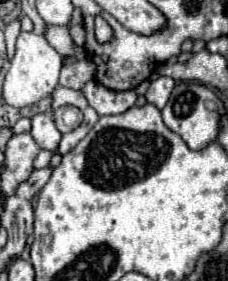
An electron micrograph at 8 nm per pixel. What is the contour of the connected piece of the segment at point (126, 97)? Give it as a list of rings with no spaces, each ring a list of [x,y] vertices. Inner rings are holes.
[[[96,81],[86,83],[82,93],[86,95],[90,107],[98,115],[118,115],[118,113],[124,113],[126,109],[130,109],[134,103],[137,106],[143,106],[147,103],[146,98],[143,95],[138,97],[138,93],[134,89],[110,91],[110,89],[104,89],[102,85],[98,85]]]

